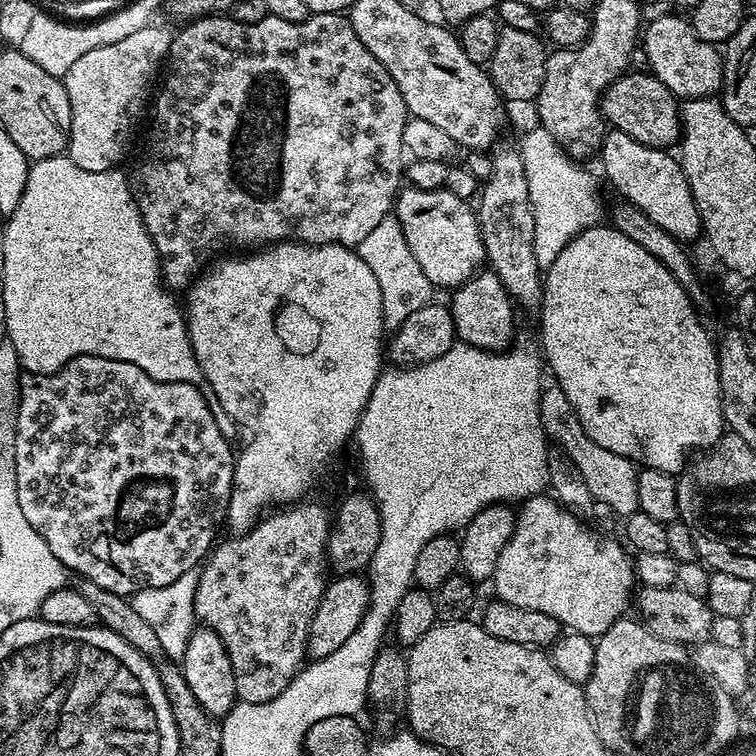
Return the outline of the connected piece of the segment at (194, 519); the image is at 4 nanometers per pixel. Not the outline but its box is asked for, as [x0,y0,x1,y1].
[16,356,236,597]

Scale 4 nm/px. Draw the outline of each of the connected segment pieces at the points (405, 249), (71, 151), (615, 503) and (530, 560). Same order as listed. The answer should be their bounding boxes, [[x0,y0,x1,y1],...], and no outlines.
[[358,214,434,329],[62,26,173,172],[540,386,638,518],[494,494,633,638]]

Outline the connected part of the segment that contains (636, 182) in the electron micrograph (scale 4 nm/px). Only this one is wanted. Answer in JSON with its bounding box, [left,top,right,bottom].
[603,130,701,242]

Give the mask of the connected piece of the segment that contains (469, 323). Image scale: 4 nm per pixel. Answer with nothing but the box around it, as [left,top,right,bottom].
[450,270,516,352]

